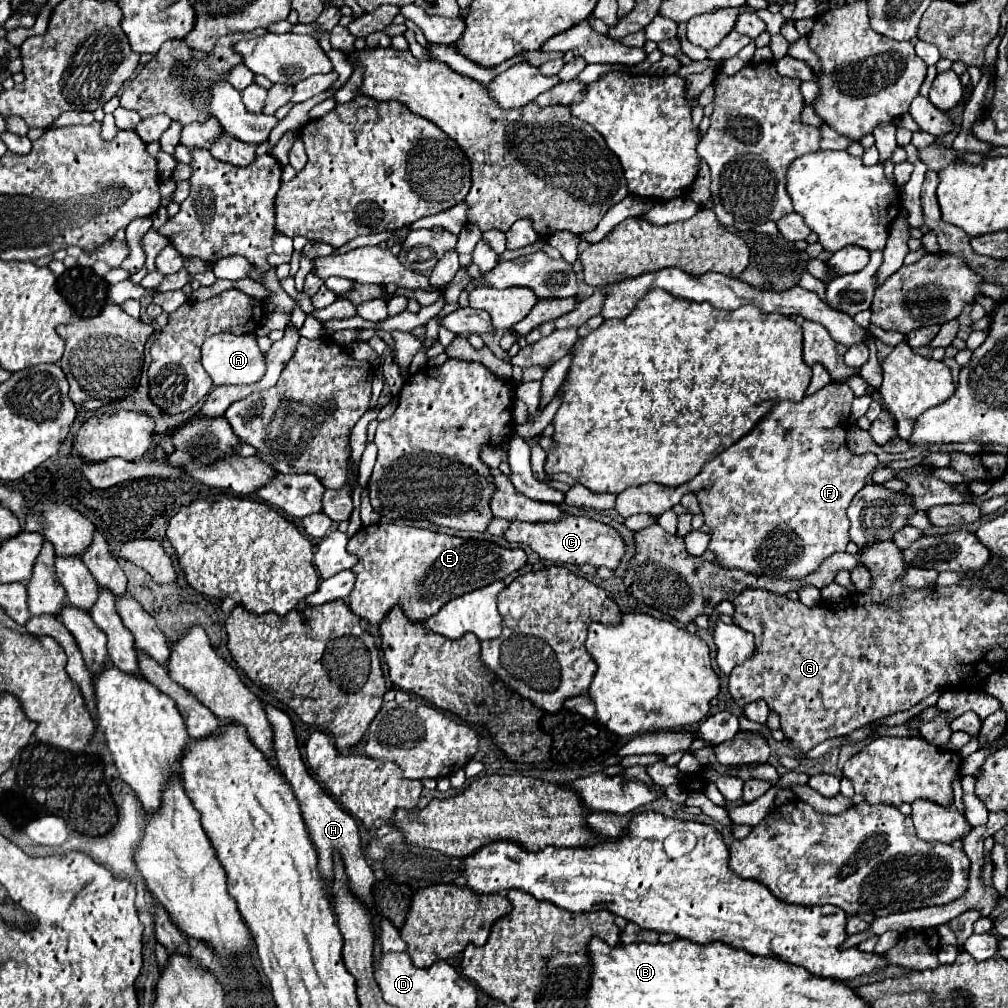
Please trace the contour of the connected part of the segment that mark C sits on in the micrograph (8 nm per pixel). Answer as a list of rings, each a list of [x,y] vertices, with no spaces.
[[[562,517],[558,523],[526,523],[526,521],[512,521],[510,529],[504,535],[510,543],[524,543],[530,545],[540,559],[552,563],[572,563],[572,565],[594,565],[594,567],[608,567],[616,569],[626,555],[626,543],[622,535],[600,521],[588,517]]]

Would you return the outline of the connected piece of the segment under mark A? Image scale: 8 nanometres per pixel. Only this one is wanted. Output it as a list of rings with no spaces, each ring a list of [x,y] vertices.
[[[218,333],[208,337],[201,347],[201,363],[214,385],[250,385],[260,381],[262,373],[266,373],[266,359],[256,343],[254,333]]]

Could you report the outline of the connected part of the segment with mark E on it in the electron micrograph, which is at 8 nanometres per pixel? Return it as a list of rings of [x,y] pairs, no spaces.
[[[396,523],[362,527],[348,541],[348,549],[358,555],[358,563],[352,569],[356,573],[356,585],[348,605],[372,625],[378,625],[394,605],[400,605],[410,621],[426,621],[450,599],[502,581],[506,575],[524,567],[528,559],[520,547],[506,549],[492,541],[462,539]]]

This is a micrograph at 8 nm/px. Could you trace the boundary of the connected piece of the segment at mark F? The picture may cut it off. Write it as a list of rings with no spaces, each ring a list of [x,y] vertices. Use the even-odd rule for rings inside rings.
[[[828,383],[814,395],[806,395],[800,403],[780,401],[760,425],[716,455],[686,483],[700,501],[704,521],[710,527],[708,549],[716,555],[718,565],[774,579],[798,579],[818,569],[826,557],[846,551],[850,543],[846,509],[879,463],[874,453],[856,455],[846,445],[852,399],[854,393],[848,385]]]

